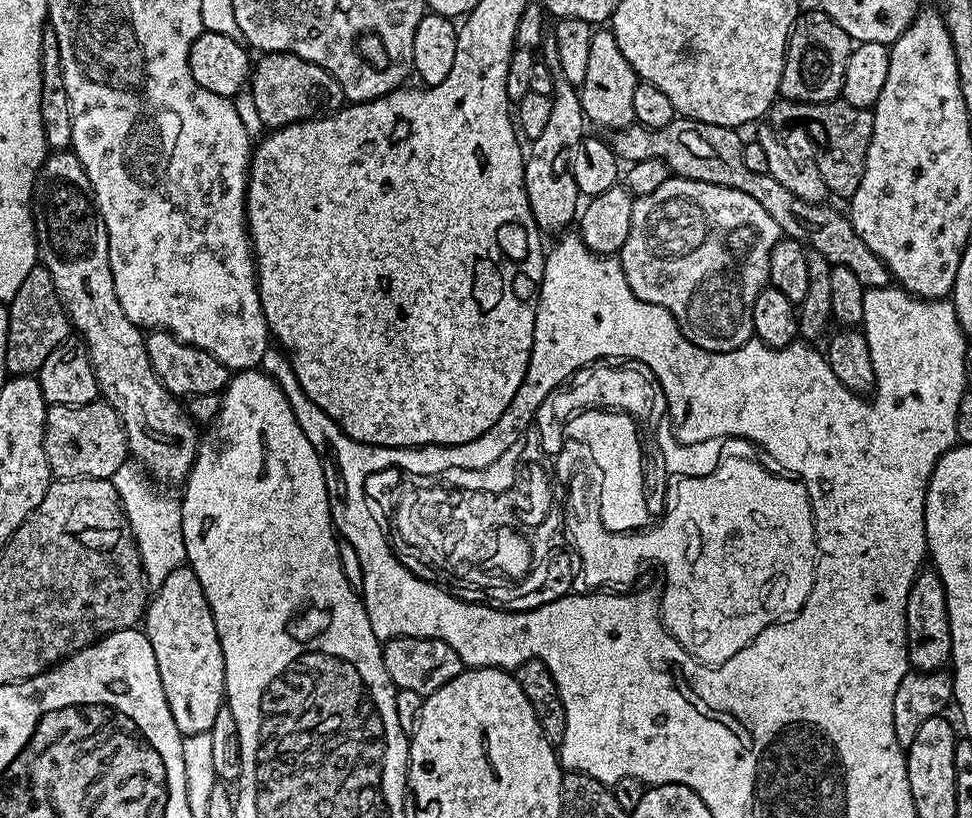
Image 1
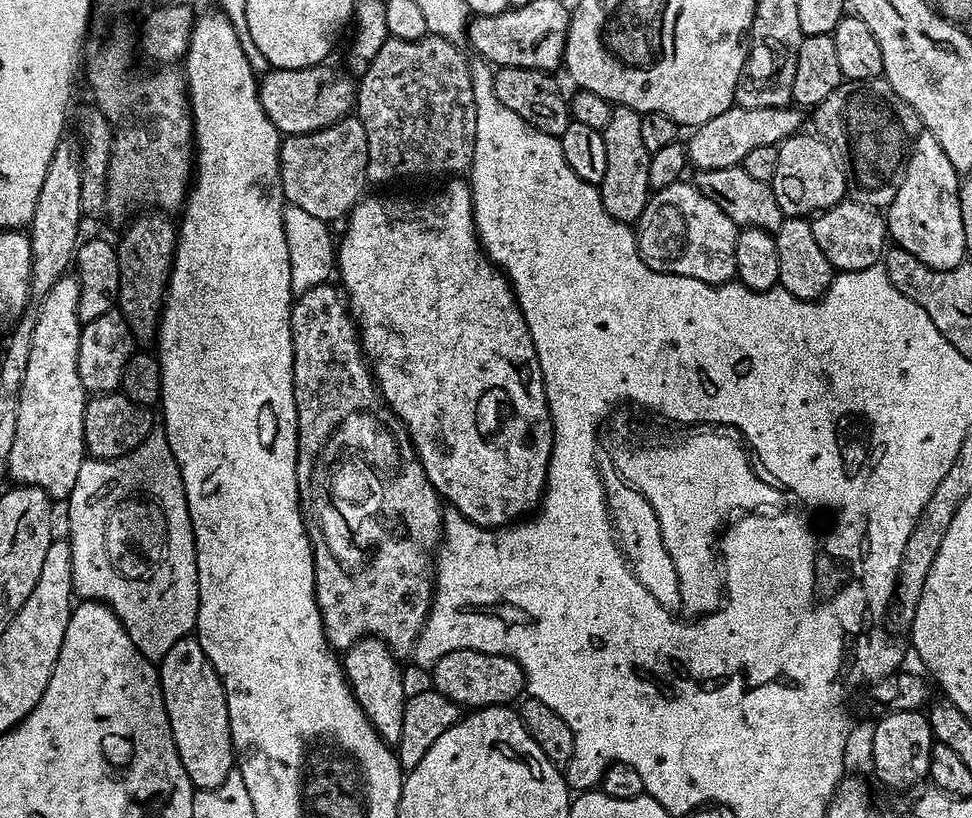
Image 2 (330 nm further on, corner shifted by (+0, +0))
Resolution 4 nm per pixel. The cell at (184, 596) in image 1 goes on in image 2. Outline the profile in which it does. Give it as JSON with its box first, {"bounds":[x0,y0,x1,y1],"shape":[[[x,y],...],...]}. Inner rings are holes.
{"bounds":[158,635,234,789],"shape":[[[195,635],[184,636],[158,661],[160,689],[166,706],[166,714],[170,722],[172,737],[178,750],[178,758],[190,778],[193,789],[214,788],[234,769],[234,753],[232,751],[232,735],[230,734],[230,718],[228,703],[220,675],[214,670],[212,663],[206,658],[200,641]]]}

